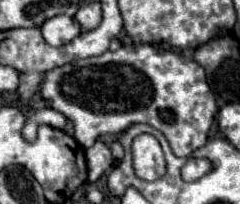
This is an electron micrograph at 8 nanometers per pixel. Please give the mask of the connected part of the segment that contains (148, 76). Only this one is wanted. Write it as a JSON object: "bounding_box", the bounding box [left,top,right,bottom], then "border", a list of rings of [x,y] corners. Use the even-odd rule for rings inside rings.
{"bounding_box":[41,43,217,157],"border":[[[149,43],[119,47],[113,53],[103,53],[99,57],[79,59],[75,65],[55,67],[45,75],[45,93],[41,93],[47,105],[75,123],[75,139],[83,149],[89,149],[99,135],[105,133],[123,133],[133,123],[147,123],[159,129],[169,141],[173,153],[177,157],[189,157],[195,149],[207,143],[207,133],[213,125],[217,103],[215,95],[207,85],[207,77],[203,67],[181,53],[173,53],[167,49],[159,49]]]}

